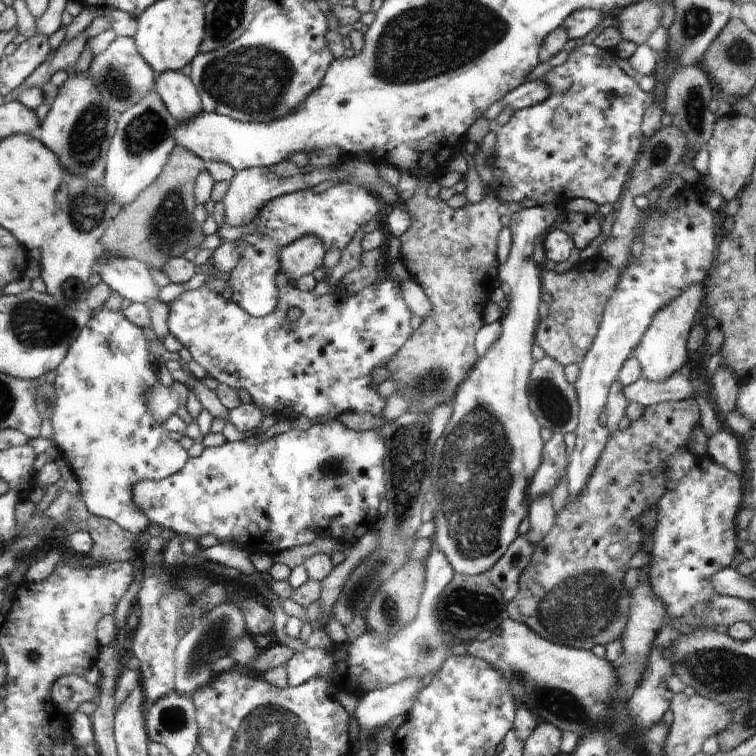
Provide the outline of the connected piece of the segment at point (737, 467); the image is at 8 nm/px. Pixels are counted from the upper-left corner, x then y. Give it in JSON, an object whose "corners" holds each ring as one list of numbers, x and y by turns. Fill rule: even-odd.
{"corners":[[722,429,721,432,708,437,708,453,720,466,732,474,742,476,742,456,740,444,736,437]]}

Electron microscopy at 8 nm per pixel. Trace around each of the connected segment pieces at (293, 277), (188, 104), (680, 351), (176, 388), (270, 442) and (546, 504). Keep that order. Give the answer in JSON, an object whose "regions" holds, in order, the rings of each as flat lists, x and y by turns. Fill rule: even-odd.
{"regions":[[[302,236,298,240,282,246,277,254,277,268,291,283,313,274,317,268,322,268,322,259,326,248,316,236]],[[180,71,162,72,156,77,155,91,166,110,182,124,202,111,201,98,189,76]],[[703,282,694,283,692,286,684,288,684,292,680,292,680,296,676,296,672,302,664,304,664,308,660,308,655,316,652,316,646,332,633,350,633,355,641,366,642,379,654,382,666,380,686,363,689,332,694,326,696,313,704,305,705,296]],[[158,380,158,384,148,394,150,412,156,416,160,424,176,414,178,408,186,406,188,401,188,388,181,381,174,381,172,385,166,386]],[[331,419,330,421,316,424,308,430,292,429,283,434,275,435,267,440,263,440,261,435,248,435,240,441,225,441,218,447,206,447,202,454,198,457,188,457,188,462,184,464,184,468,180,472,172,474,164,480,141,480,133,486,132,496,134,504,142,510,152,525,158,524,168,530,173,530,183,538,193,538,197,541,202,536,212,535,220,543,232,543,236,546,244,548,250,555,256,553,264,553,270,556,294,548,294,546,302,546,302,544,310,544,318,537,336,538,336,540,345,540,348,544,356,544,360,540,360,536,364,532,372,531,379,517,378,505,385,498,385,476,384,476,384,454,386,446,384,437,380,429,371,429,369,431,354,431,344,426,339,419]],[[551,494,538,496,529,502,528,522,530,528,526,536,530,544,536,545,554,526,556,512,552,506]]]}

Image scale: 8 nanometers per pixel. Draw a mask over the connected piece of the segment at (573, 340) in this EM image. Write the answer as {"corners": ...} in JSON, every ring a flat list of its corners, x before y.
{"corners":[[600,256,578,261,564,273,547,270,543,266,540,266,540,272,542,288,552,296,552,302,548,306,548,316,539,320,534,343,563,367,582,362,596,338,604,306,608,304,608,298,616,288,621,272]]}

